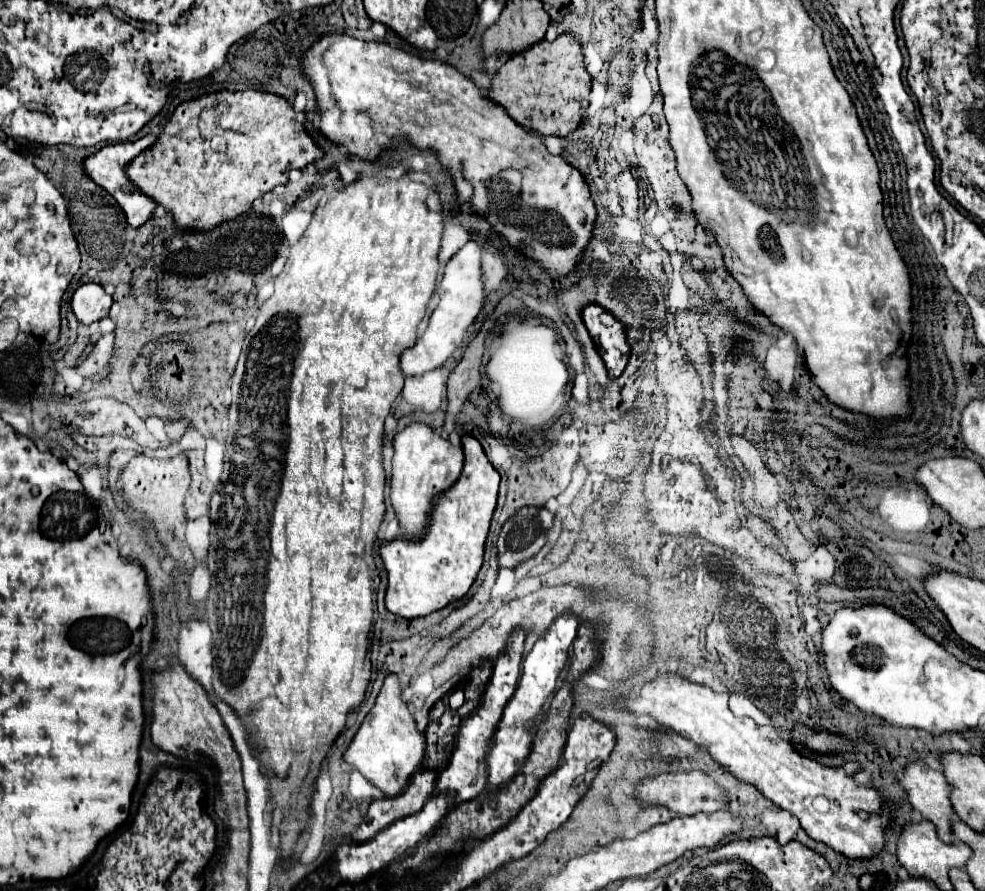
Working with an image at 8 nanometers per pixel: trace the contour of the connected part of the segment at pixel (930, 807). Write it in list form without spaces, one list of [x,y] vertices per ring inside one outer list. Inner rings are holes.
[[[914,761],[906,765],[900,777],[900,785],[906,789],[910,805],[920,811],[924,819],[936,825],[938,837],[944,843],[950,843],[954,839],[950,831],[954,809],[948,799],[950,783],[946,783],[942,771],[934,771],[922,761]]]

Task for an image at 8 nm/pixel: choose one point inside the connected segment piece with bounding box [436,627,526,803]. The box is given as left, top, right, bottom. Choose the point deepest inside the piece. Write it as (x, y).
(465, 775)

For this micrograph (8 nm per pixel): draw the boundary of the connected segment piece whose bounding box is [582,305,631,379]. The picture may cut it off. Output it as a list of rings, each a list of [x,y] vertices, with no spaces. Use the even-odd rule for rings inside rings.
[[[588,305],[582,311],[582,319],[584,323],[588,323],[590,337],[596,347],[599,347],[599,353],[608,369],[608,377],[620,377],[628,363],[631,349],[626,327],[600,305]]]

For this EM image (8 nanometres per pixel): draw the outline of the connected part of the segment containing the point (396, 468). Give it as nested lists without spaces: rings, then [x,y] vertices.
[[[412,423],[394,437],[394,457],[392,457],[392,479],[390,479],[390,501],[404,537],[418,539],[428,527],[428,515],[432,503],[444,491],[448,491],[454,481],[458,481],[464,465],[462,447],[454,447],[448,439],[436,435],[428,425]]]

